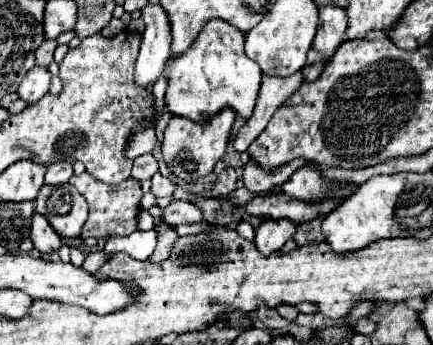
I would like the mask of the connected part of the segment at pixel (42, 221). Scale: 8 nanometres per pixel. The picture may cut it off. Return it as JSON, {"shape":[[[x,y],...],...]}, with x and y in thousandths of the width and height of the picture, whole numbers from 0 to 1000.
{"shape":[[[81,623],[76,629],[76,652],[72,652],[72,699],[81,710],[81,722],[90,733],[104,733],[104,739],[118,739],[122,728],[132,728],[145,699],[141,687],[118,664],[113,641],[99,629],[99,623]]]}

